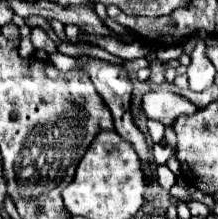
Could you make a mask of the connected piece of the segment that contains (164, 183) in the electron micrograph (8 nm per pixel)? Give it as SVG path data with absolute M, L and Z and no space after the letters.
M159 165L159 169L157 169L157 181L159 181L159 185L163 187L163 189L171 189L173 185L175 185L175 175L165 167L165 165Z

